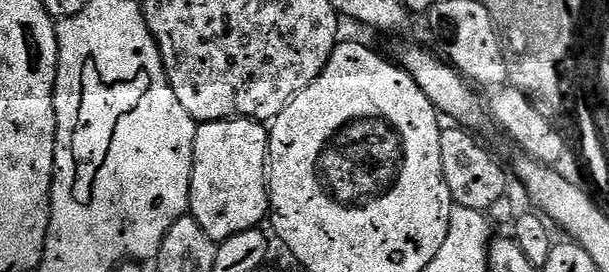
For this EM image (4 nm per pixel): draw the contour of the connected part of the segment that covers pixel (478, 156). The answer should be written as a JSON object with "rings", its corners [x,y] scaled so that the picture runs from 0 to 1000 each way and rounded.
{"rings":[[[765,471],[722,474],[724,632],[745,754],[805,779],[816,735],[834,724],[833,647],[818,588],[785,522],[782,496]]]}

